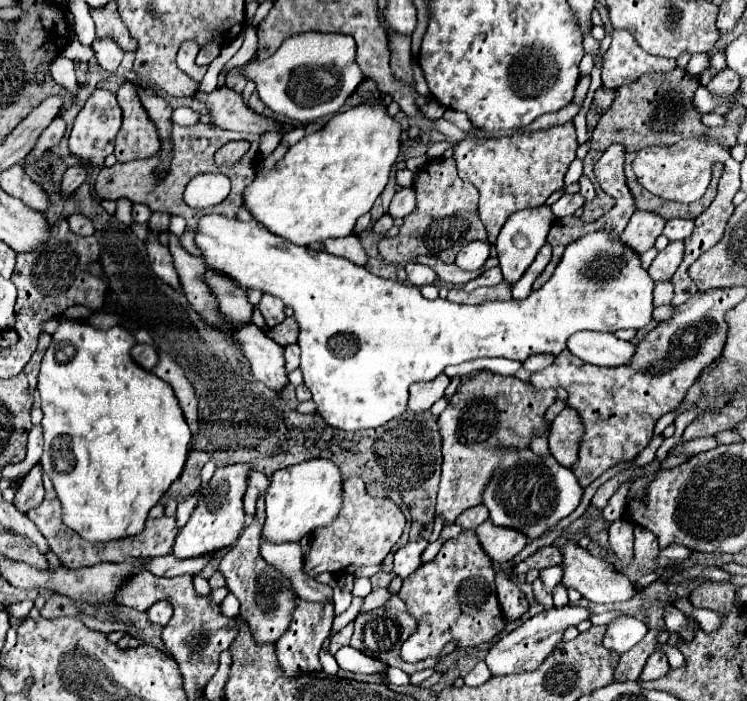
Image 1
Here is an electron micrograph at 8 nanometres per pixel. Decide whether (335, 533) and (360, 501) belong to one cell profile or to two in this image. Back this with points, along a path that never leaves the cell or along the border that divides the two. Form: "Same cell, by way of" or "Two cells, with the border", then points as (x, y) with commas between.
Same cell, by way of (362, 532)

